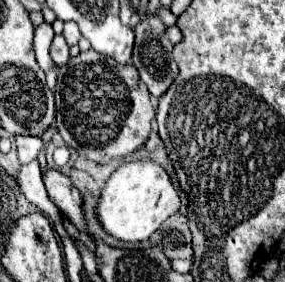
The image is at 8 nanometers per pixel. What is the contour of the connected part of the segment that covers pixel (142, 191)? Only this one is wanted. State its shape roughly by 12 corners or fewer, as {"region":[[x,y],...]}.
{"region":[[161,163],[117,167],[97,213],[125,243],[149,239],[181,207]]}

